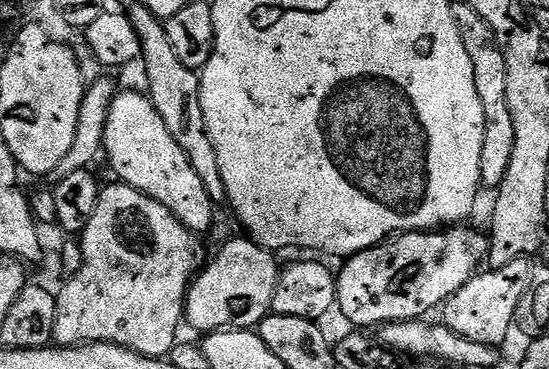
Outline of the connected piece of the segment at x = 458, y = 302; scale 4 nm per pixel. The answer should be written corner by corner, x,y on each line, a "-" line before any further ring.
525,257
510,259
494,267
497,267
494,271
482,270
474,275
467,285
463,285
463,289
456,291
443,304
443,323
459,333
459,337
467,337
467,341
479,341
479,345
500,348
509,330
514,330
517,310
529,294
533,282
533,269
530,260

